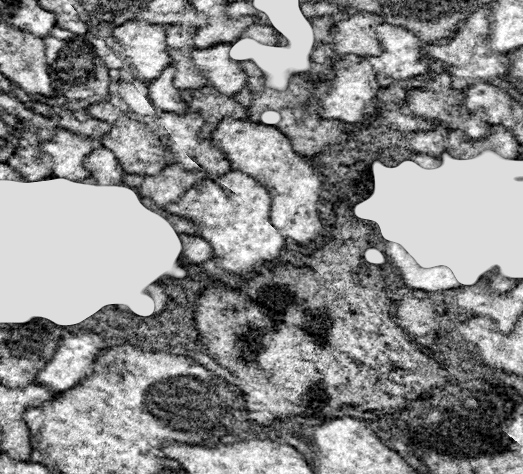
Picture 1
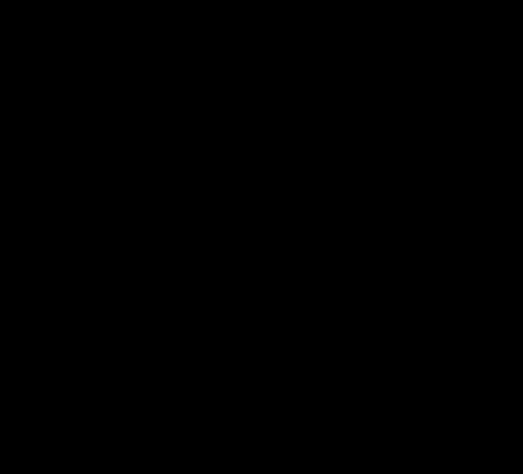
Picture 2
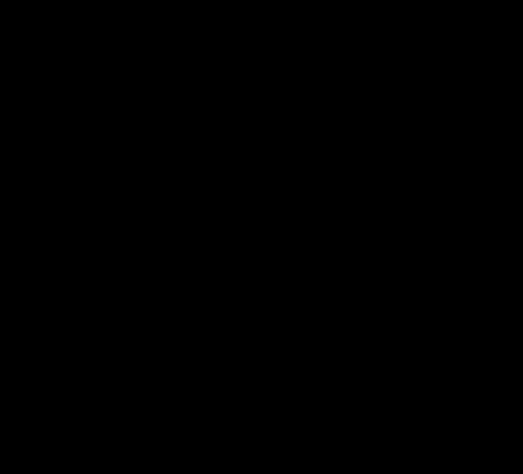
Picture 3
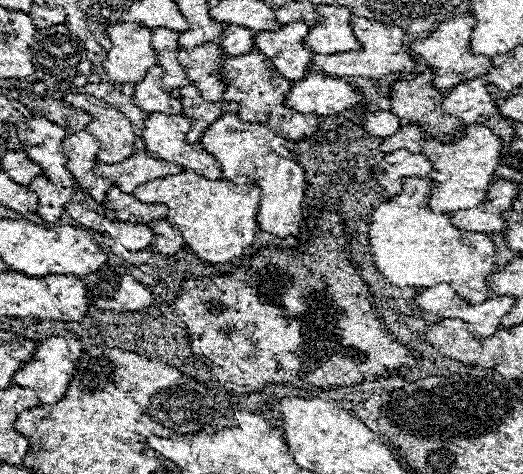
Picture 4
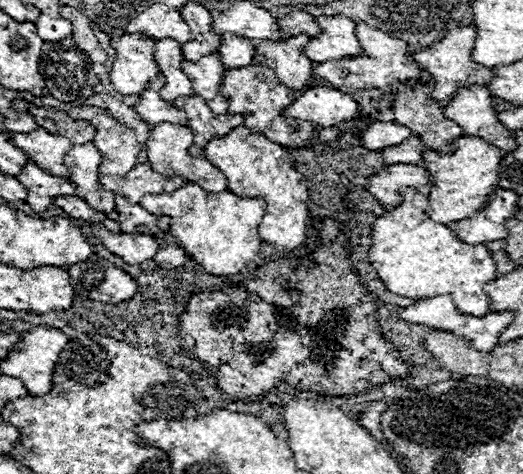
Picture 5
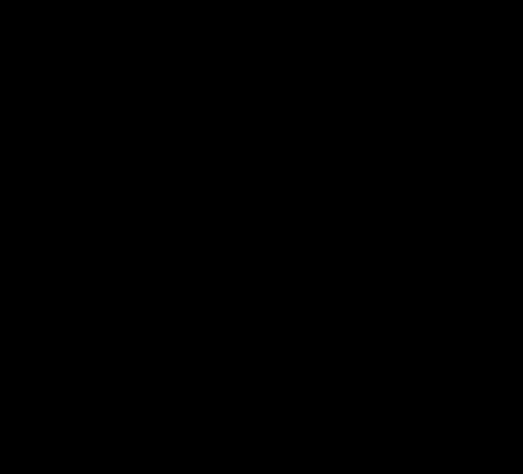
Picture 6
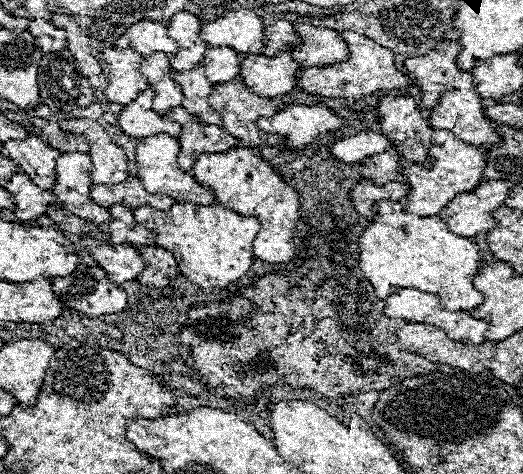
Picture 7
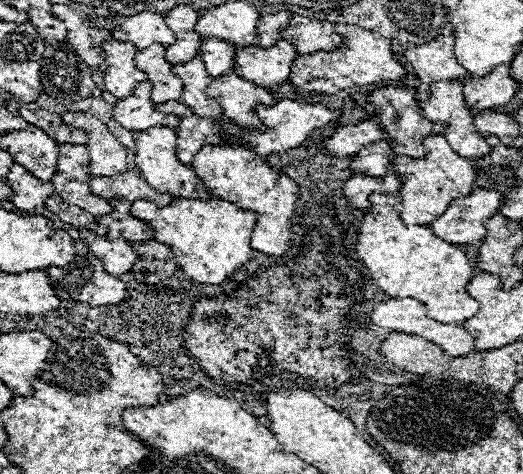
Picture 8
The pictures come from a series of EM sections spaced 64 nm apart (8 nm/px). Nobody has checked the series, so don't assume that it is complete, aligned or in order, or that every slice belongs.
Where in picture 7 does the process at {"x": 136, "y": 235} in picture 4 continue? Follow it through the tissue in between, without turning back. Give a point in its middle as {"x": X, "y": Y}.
{"x": 122, "y": 264}

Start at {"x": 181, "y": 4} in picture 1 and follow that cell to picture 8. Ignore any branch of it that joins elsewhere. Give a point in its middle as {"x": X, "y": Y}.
{"x": 144, "y": 29}

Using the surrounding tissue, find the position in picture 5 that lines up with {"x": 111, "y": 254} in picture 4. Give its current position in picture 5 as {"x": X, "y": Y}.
{"x": 103, "y": 244}

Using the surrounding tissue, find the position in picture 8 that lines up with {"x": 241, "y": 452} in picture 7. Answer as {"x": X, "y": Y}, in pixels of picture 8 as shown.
{"x": 243, "y": 443}

